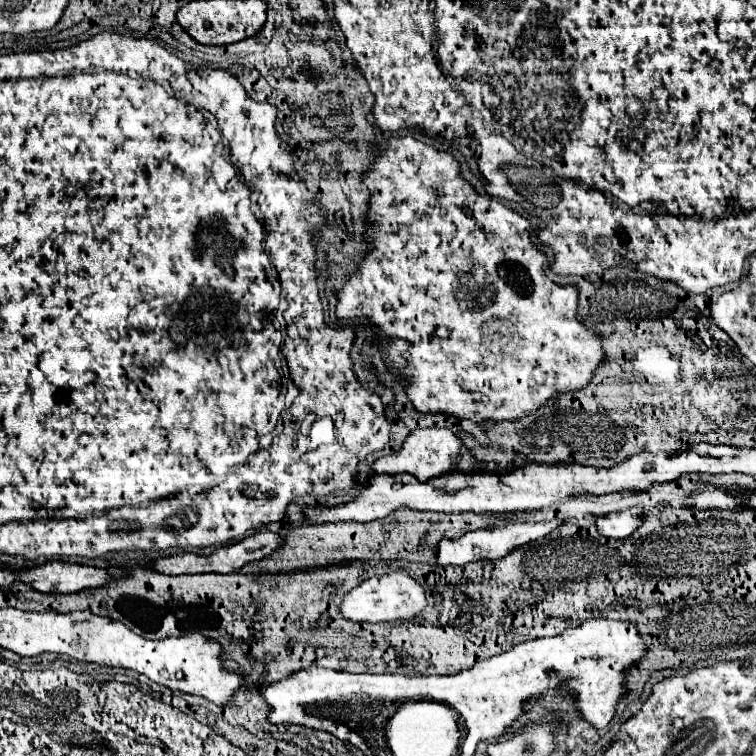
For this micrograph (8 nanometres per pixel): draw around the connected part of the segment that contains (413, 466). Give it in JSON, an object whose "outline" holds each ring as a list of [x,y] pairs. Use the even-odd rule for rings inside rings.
{"outline":[[[415,429],[403,443],[403,447],[387,457],[379,457],[373,463],[373,469],[377,473],[387,473],[387,475],[399,475],[399,473],[409,473],[417,477],[419,481],[433,479],[437,475],[447,475],[447,473],[465,473],[465,475],[475,475],[475,473],[485,473],[489,471],[487,461],[477,461],[471,451],[461,443],[457,435],[449,429]]]}

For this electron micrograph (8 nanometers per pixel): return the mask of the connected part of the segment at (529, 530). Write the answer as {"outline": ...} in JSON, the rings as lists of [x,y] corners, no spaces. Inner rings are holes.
{"outline":[[[553,519],[549,523],[509,523],[503,527],[491,527],[491,529],[477,529],[469,531],[459,539],[443,539],[437,545],[437,565],[465,565],[471,561],[481,561],[481,559],[501,559],[509,551],[513,551],[519,545],[525,545],[527,541],[539,539],[539,535],[547,535],[551,529],[559,527],[561,519]],[[533,529],[537,533],[533,533]]]}

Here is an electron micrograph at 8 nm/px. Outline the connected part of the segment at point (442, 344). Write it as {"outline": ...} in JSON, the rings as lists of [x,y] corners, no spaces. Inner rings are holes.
{"outline":[[[409,135],[401,137],[401,139],[395,137],[395,145],[389,145],[389,147],[379,151],[379,155],[377,155],[373,167],[367,171],[367,177],[365,177],[363,183],[371,191],[369,219],[377,225],[377,227],[367,231],[369,243],[373,245],[373,249],[363,259],[357,273],[353,273],[351,281],[343,289],[337,291],[337,297],[339,297],[337,317],[339,319],[353,319],[353,317],[365,315],[375,325],[383,327],[383,333],[389,333],[391,337],[407,339],[407,341],[413,343],[413,347],[407,351],[407,365],[403,369],[399,369],[399,373],[411,381],[411,387],[407,389],[407,397],[415,405],[417,411],[449,413],[449,415],[455,415],[455,417],[477,421],[477,423],[483,421],[483,419],[515,421],[517,417],[531,413],[537,407],[541,407],[555,393],[573,391],[573,389],[585,387],[589,383],[597,363],[603,359],[599,333],[585,329],[577,321],[577,289],[571,287],[571,285],[561,287],[561,285],[553,283],[543,273],[545,255],[531,243],[529,233],[531,233],[533,227],[523,215],[501,205],[499,201],[481,197],[463,177],[459,177],[459,165],[449,153],[437,151],[437,149],[433,149],[433,147],[413,139]]]}

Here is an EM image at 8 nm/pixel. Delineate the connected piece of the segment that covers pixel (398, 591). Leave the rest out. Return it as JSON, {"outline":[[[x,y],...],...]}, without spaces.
{"outline":[[[391,571],[387,575],[375,575],[371,579],[365,579],[361,585],[351,589],[343,597],[341,611],[347,619],[351,621],[367,621],[367,623],[395,623],[399,621],[409,621],[417,617],[423,609],[427,607],[425,599],[425,589],[409,577],[405,571]]]}

